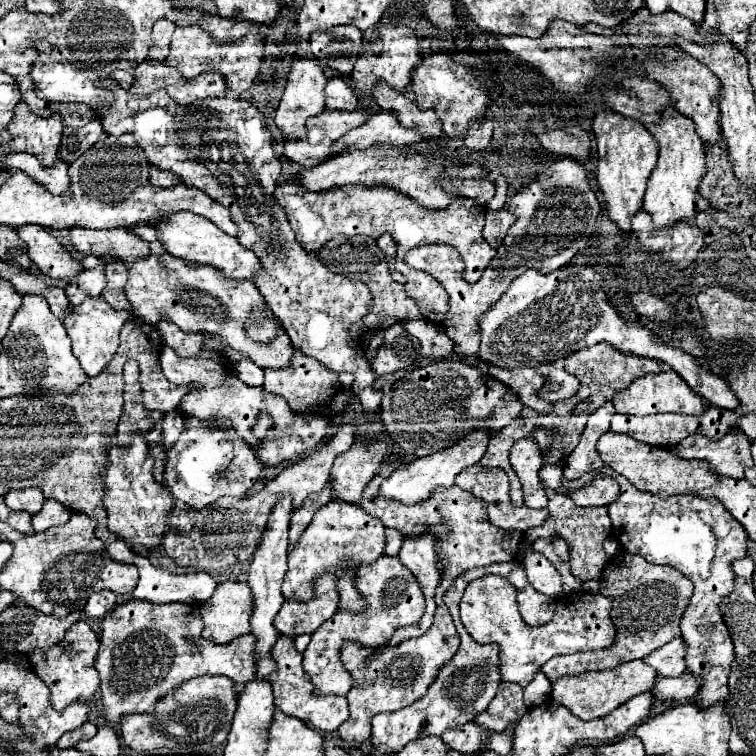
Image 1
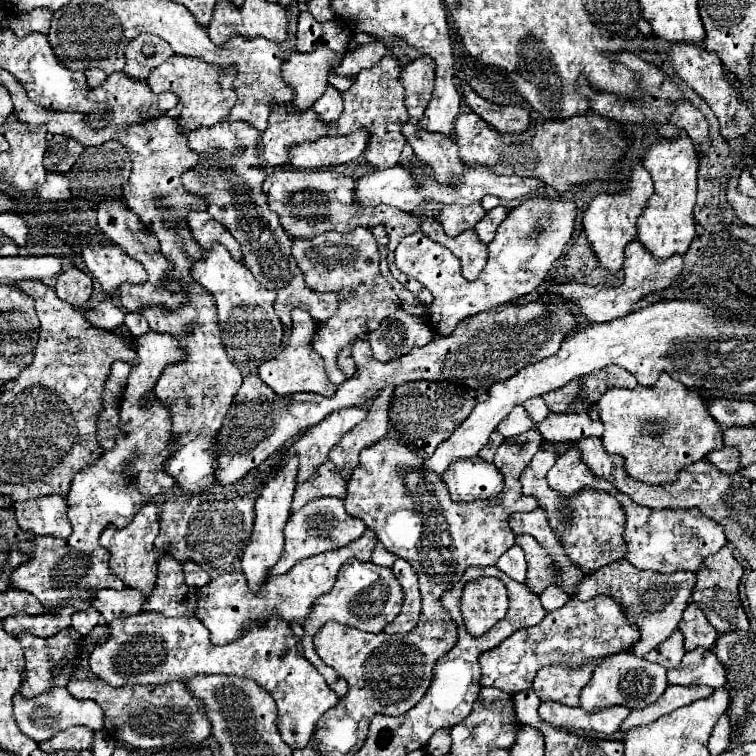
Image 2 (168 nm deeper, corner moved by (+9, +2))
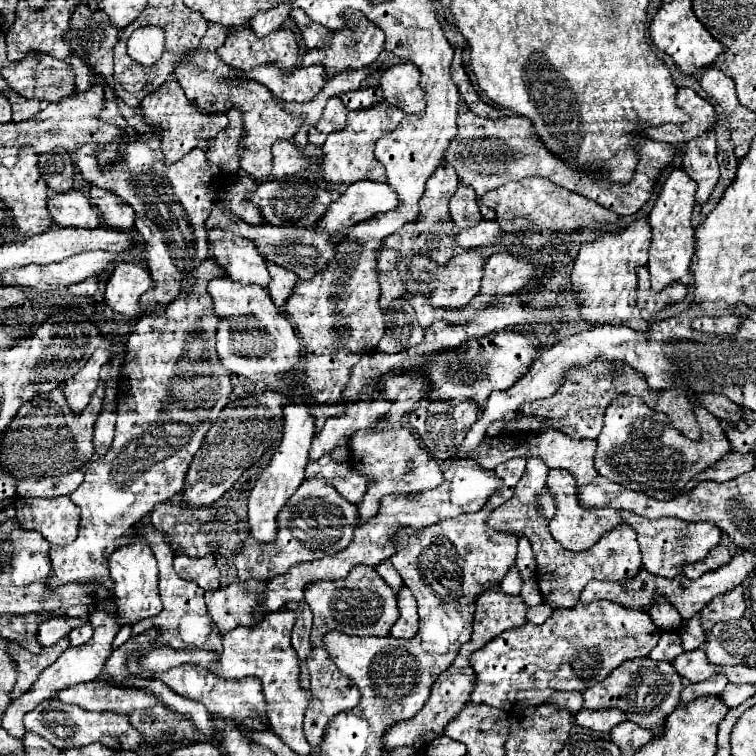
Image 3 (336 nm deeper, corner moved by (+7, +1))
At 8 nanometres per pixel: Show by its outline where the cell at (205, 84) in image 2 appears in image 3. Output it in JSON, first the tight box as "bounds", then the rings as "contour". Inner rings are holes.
{"bounds":[141,81,227,165],"contour":[[[173,81],[163,83],[161,89],[157,89],[153,95],[147,95],[141,101],[141,109],[143,109],[145,123],[153,127],[157,137],[161,137],[161,151],[165,155],[163,159],[165,165],[179,161],[185,153],[199,147],[201,141],[215,139],[217,133],[227,127],[227,115],[205,115],[197,111],[189,101],[185,101],[185,93]]]}

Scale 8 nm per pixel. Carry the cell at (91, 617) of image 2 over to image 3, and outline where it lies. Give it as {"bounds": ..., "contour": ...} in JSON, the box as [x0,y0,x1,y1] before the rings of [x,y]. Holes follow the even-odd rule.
{"bounds":[69,623,93,647],"contour":[[[85,623],[83,627],[77,627],[69,633],[69,647],[79,647],[83,643],[87,643],[93,635],[93,627],[89,627],[89,623]]]}

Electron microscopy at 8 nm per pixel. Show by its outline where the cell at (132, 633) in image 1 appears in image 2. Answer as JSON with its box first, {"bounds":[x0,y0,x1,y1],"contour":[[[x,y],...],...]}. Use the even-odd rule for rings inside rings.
{"bounds":[89,612,339,748],"contour":[[[139,612],[133,616],[119,616],[111,624],[107,624],[109,638],[95,646],[95,650],[89,656],[89,668],[91,672],[111,684],[111,686],[125,686],[125,684],[163,684],[163,682],[185,682],[195,676],[209,676],[209,674],[225,674],[225,676],[241,676],[241,678],[253,678],[259,686],[269,690],[277,702],[279,708],[279,730],[283,740],[293,748],[303,748],[309,744],[313,730],[317,728],[319,718],[333,708],[339,702],[339,696],[327,686],[325,678],[303,658],[301,642],[297,642],[297,636],[293,634],[291,626],[285,622],[271,622],[271,626],[255,626],[255,630],[247,630],[243,638],[225,644],[215,646],[209,640],[207,628],[203,622],[199,622],[197,616],[177,616],[167,618],[161,612]]]}

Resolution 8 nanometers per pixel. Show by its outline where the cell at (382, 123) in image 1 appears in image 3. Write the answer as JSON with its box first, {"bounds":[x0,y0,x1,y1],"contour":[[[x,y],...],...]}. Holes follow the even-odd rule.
{"bounds":[271,141,309,179],"contour":[[[291,141],[273,143],[273,169],[271,169],[273,179],[289,177],[301,169],[307,169],[307,165],[309,165],[309,161],[303,157],[301,151],[297,151],[293,147]]]}

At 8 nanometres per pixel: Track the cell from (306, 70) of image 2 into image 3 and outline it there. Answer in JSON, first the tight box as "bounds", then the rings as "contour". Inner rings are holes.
{"bounds":[302,11,385,75],"contour":[[[345,11],[343,17],[345,17],[345,27],[339,29],[339,31],[333,31],[333,37],[331,37],[331,41],[325,49],[308,50],[303,55],[302,65],[304,67],[322,64],[325,65],[329,75],[339,75],[341,71],[347,71],[347,69],[363,69],[377,59],[377,55],[384,50],[385,35],[383,35],[381,29],[373,27],[373,23],[369,23],[357,11]]]}

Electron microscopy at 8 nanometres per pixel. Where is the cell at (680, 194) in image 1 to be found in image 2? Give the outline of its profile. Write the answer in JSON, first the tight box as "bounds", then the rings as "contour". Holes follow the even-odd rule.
{"bounds":[637,132,697,258],"contour":[[[679,132],[675,138],[655,140],[645,156],[645,166],[651,172],[655,192],[649,196],[641,216],[637,218],[637,238],[647,246],[655,258],[669,258],[669,254],[685,254],[693,236],[695,220],[693,206],[697,194],[697,150],[687,134]]]}

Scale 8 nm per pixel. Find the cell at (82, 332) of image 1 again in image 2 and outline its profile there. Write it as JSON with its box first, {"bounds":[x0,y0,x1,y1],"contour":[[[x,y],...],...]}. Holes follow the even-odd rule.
{"bounds":[83,298,125,330],"contour":[[[105,298],[103,302],[99,302],[95,308],[89,308],[89,310],[83,310],[85,318],[89,324],[101,328],[101,330],[115,330],[123,324],[125,320],[125,310],[115,306],[111,302],[111,298]]]}

